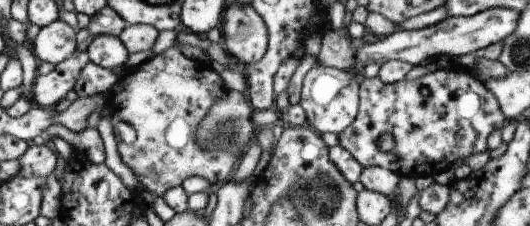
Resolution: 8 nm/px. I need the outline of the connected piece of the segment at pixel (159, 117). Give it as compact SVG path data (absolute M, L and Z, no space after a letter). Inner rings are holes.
M170 46L162 53L153 55L145 62L139 63L131 72L122 77L121 90L111 93L110 123L116 137L117 152L122 163L131 169L140 182L143 189L152 195L162 197L167 189L180 186L186 177L202 177L208 183L214 184L227 181L234 172L241 155L236 156L234 148L225 144L216 145L214 151L202 150L194 141L193 133L198 122L207 114L208 108L213 106L214 101L225 91L225 85L220 76L211 71L207 63L186 58L176 46ZM118 121L128 123L135 131L133 143L126 144L116 131Z

